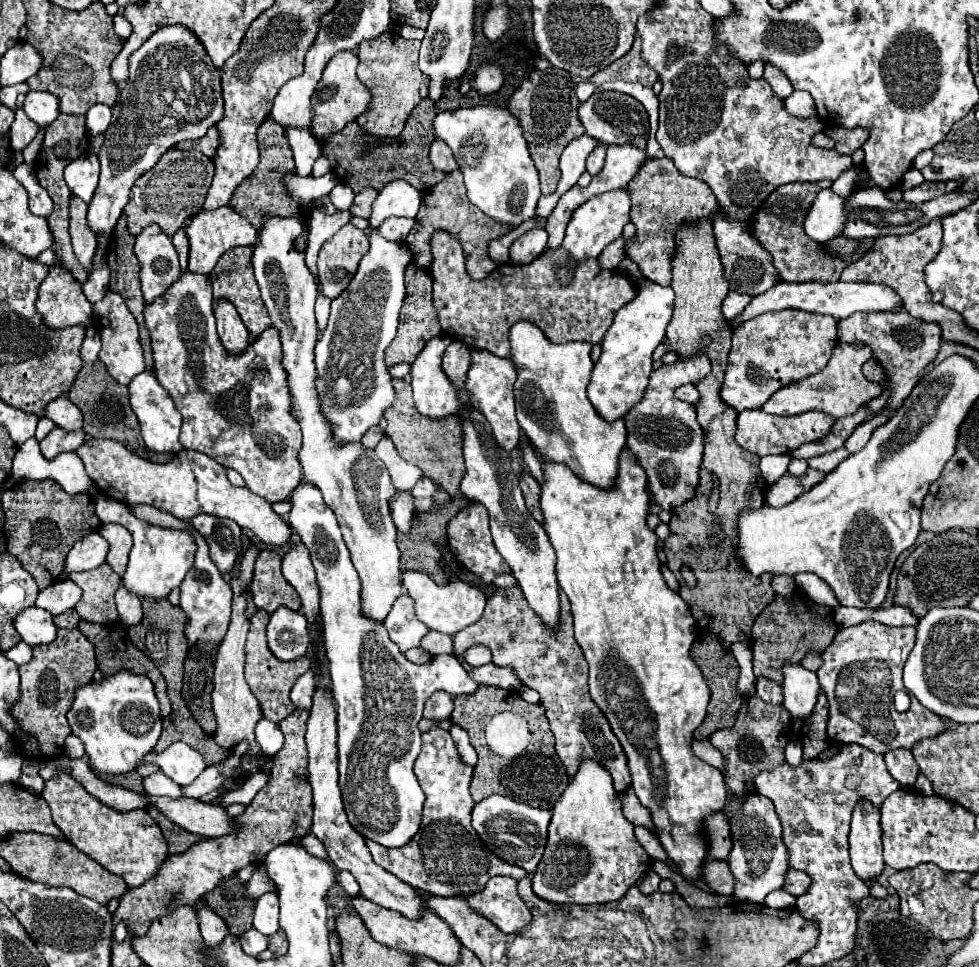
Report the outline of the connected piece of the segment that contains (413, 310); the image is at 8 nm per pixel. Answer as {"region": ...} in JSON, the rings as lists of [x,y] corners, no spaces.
{"region":[[[408,267],[406,269],[406,297],[404,297],[404,305],[400,311],[400,319],[398,319],[398,335],[394,337],[394,341],[388,345],[386,349],[386,363],[388,365],[396,365],[396,363],[410,363],[418,357],[418,353],[424,349],[424,345],[440,335],[440,323],[436,319],[434,307],[432,307],[432,279],[430,273],[420,269],[420,267]]]}

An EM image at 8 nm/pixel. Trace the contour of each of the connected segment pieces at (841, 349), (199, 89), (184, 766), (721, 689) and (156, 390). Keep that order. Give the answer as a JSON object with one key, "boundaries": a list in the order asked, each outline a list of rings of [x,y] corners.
{"boundaries":[[[[838,343],[832,351],[830,363],[820,373],[816,373],[808,379],[802,379],[802,383],[790,383],[788,387],[782,387],[780,391],[776,391],[776,395],[772,395],[762,405],[762,409],[768,413],[776,413],[776,415],[798,415],[798,413],[806,413],[806,411],[822,411],[834,419],[854,415],[854,411],[858,411],[864,403],[868,403],[870,399],[874,399],[882,393],[880,385],[870,383],[862,375],[862,365],[870,357],[872,357],[872,351],[866,345],[858,349],[850,343]]],[[[166,25],[154,31],[140,49],[130,55],[130,77],[126,87],[120,89],[118,101],[112,107],[112,123],[106,129],[104,145],[98,153],[100,159],[100,181],[98,189],[88,207],[88,225],[94,233],[110,235],[122,209],[128,203],[130,189],[134,181],[144,175],[164,151],[168,151],[178,141],[200,139],[206,131],[224,117],[224,99],[220,85],[220,69],[214,67],[210,55],[204,51],[198,35],[186,25]]],[[[182,741],[172,743],[162,753],[148,753],[142,763],[146,763],[146,761],[156,763],[164,775],[168,775],[174,783],[178,783],[182,787],[190,785],[206,769],[202,755]]],[[[700,635],[690,649],[692,659],[700,667],[708,687],[710,687],[710,705],[708,705],[708,715],[702,721],[702,725],[694,731],[694,739],[708,739],[714,731],[718,729],[730,729],[736,723],[738,709],[742,705],[742,695],[736,691],[736,679],[738,679],[738,663],[732,653],[724,653],[720,643],[710,637],[710,635]]],[[[142,371],[140,375],[136,375],[130,381],[128,389],[130,389],[130,407],[132,407],[132,411],[136,413],[136,417],[140,421],[142,439],[144,439],[146,447],[156,451],[156,453],[178,453],[178,451],[182,451],[182,445],[178,441],[182,417],[176,411],[168,391],[158,387],[158,381],[156,381],[154,373],[152,371]]]]}

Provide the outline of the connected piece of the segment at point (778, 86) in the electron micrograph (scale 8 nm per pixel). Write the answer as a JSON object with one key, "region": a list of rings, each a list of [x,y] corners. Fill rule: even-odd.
{"region":[[[766,65],[766,69],[764,69],[764,81],[772,87],[774,95],[780,97],[780,99],[786,99],[794,91],[792,85],[788,83],[786,75],[782,71],[776,71],[772,65]]]}

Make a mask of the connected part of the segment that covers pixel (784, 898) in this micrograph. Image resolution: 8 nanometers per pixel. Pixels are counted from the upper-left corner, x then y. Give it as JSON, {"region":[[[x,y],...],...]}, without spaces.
{"region":[[[779,889],[769,893],[765,900],[764,905],[775,909],[789,909],[794,908],[797,897],[789,894],[783,889]]]}

